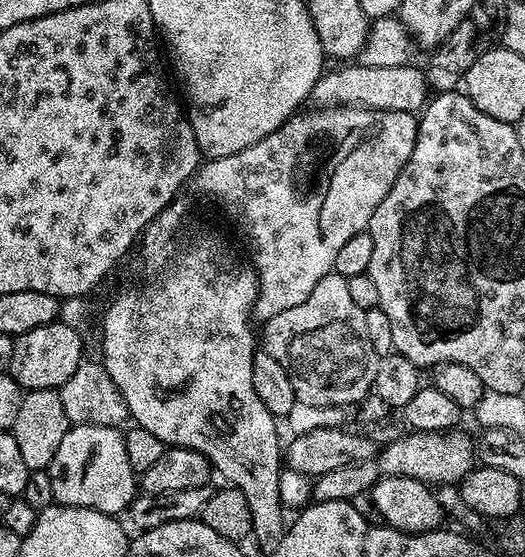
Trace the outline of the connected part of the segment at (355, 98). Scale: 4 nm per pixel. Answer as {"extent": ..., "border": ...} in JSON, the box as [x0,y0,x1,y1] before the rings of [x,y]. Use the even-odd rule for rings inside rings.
{"extent":[312,65,427,113],"border":[[[341,65],[338,71],[326,70],[313,86],[312,102],[317,107],[370,107],[376,111],[417,113],[427,102],[427,75],[414,65],[375,69],[360,65]]]}

